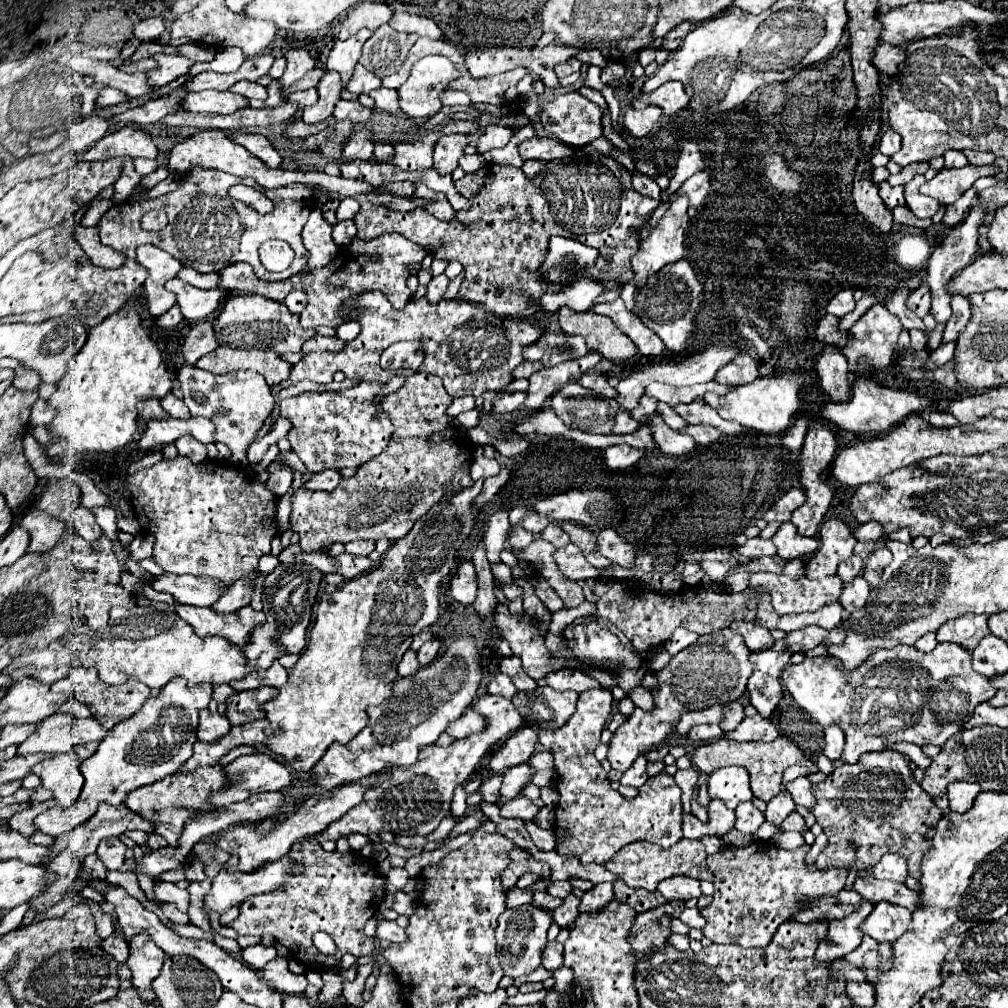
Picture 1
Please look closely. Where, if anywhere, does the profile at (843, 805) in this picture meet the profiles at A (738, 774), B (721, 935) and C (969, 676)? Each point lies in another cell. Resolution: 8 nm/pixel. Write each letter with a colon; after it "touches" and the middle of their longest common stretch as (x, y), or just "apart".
A: apart
B: touches (830, 868)
C: touches (863, 753)

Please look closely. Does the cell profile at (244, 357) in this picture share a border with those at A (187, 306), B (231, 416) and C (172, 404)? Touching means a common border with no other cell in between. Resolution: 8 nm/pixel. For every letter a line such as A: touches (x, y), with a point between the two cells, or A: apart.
A: apart
B: touches (257, 372)
C: apart

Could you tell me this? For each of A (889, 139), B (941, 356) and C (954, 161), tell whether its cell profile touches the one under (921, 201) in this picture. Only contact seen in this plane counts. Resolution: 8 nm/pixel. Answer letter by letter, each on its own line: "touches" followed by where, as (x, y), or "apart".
A: apart
B: apart
C: apart

